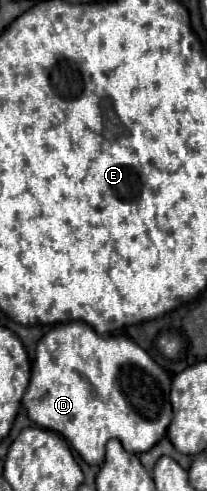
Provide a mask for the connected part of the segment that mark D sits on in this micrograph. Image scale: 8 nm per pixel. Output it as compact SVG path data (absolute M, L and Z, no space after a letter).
M64 322L64 324L58 324L56 328L52 328L40 342L38 342L38 348L36 348L35 358L32 363L31 377L28 384L28 390L22 398L22 404L30 416L32 422L36 422L40 428L46 428L46 430L52 430L52 432L58 432L60 436L64 436L68 440L68 444L82 456L82 460L86 464L96 464L100 466L104 462L104 456L106 456L106 442L110 438L118 438L124 446L126 452L132 452L132 454L142 454L142 452L148 452L156 442L160 442L164 436L166 436L166 430L170 426L170 420L172 420L172 406L170 406L170 376L166 374L164 368L160 368L148 354L146 350L142 350L132 338L128 336L100 336L94 332L92 326L88 326L86 322Z

